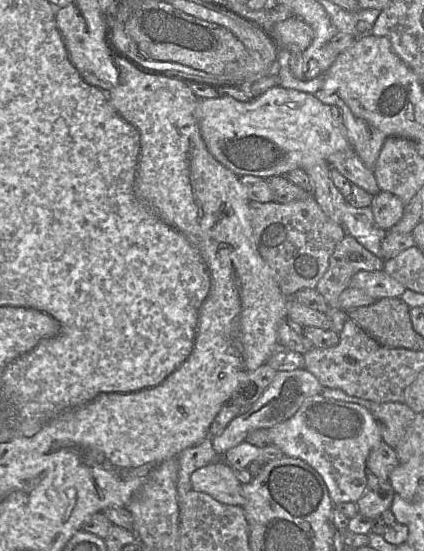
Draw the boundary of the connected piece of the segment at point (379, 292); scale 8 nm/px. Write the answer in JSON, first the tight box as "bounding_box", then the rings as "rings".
{"bounding_box":[348,271,405,300],"rings":[[[360,271],[350,281],[348,287],[360,289],[375,300],[400,297],[405,286],[382,271]]]}

